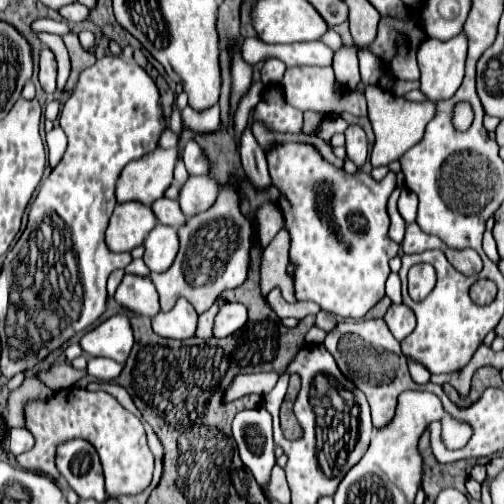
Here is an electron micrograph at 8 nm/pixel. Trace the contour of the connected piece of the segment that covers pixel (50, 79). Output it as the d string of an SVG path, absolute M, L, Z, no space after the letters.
M43 48L41 58L39 58L39 82L45 92L53 94L57 86L57 62L55 56L49 48Z

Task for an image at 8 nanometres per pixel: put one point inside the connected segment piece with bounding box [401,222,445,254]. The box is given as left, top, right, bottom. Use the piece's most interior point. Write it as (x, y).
(416, 240)

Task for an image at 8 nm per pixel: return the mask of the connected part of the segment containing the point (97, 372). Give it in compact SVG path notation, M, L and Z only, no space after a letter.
M89 358L87 364L87 374L97 378L97 380L113 380L115 376L121 374L121 364L117 364L115 360L97 360L97 358Z

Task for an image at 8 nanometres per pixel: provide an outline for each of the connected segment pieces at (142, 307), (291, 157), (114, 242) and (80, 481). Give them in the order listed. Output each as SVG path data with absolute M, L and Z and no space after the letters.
M125 274L123 282L119 284L115 292L115 300L143 316L153 318L159 312L159 300L157 300L157 290L153 288L151 278L147 276L135 276L135 274Z
M293 142L273 146L267 152L267 164L273 186L281 192L279 210L283 214L283 228L291 236L289 256L297 264L295 298L313 300L329 314L355 320L363 318L385 296L385 280L391 272L389 260L397 256L399 250L399 244L393 242L387 234L389 216L385 208L387 198L395 188L395 172L389 172L381 182L375 182L365 172L351 176L323 160L315 146Z
M125 202L115 206L105 230L105 244L111 252L129 252L143 244L145 236L157 226L151 206Z
M73 438L59 444L55 464L59 474L69 482L81 500L93 498L101 502L107 498L99 456L87 440Z

